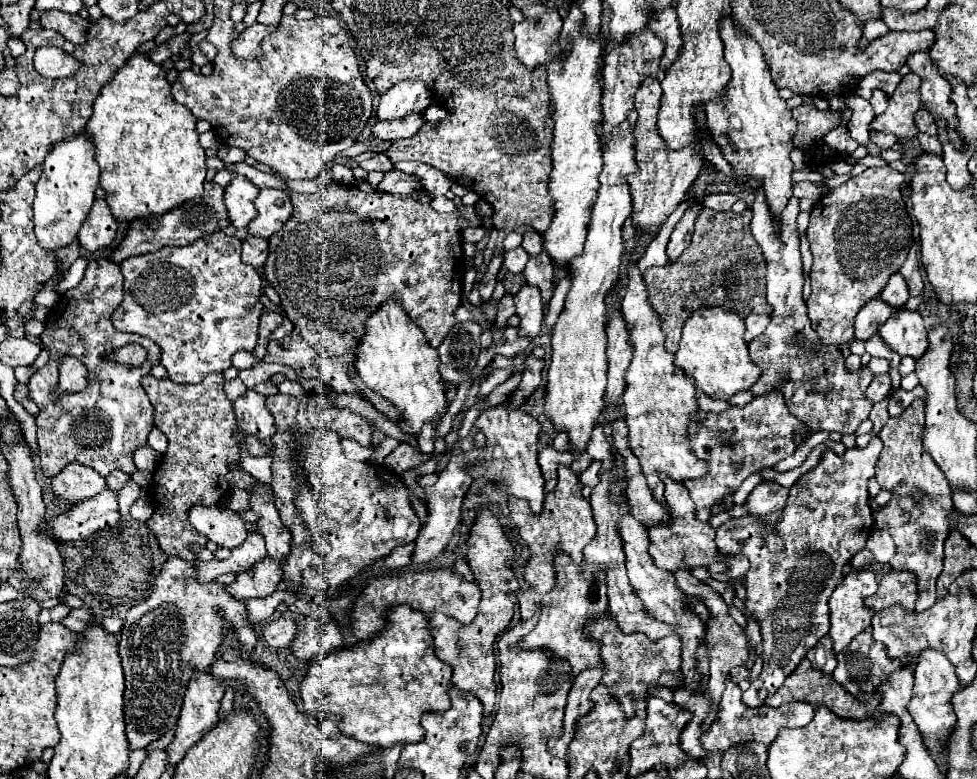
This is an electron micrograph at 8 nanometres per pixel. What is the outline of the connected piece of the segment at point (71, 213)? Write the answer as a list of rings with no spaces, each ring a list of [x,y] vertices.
[[[77,134],[61,144],[55,144],[49,152],[43,174],[37,182],[37,196],[33,202],[35,236],[43,250],[61,250],[77,240],[77,232],[95,202],[95,190],[99,188],[99,168],[93,160],[93,146],[85,140],[85,134]]]

